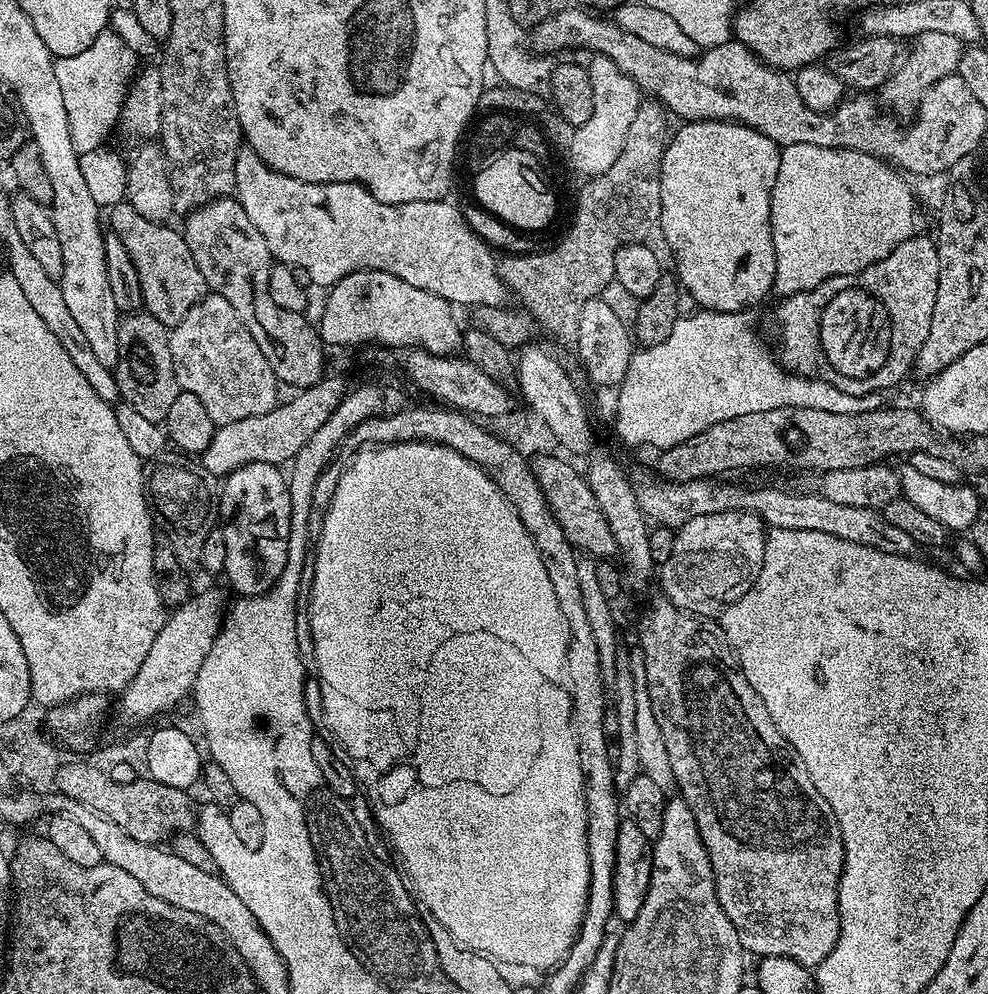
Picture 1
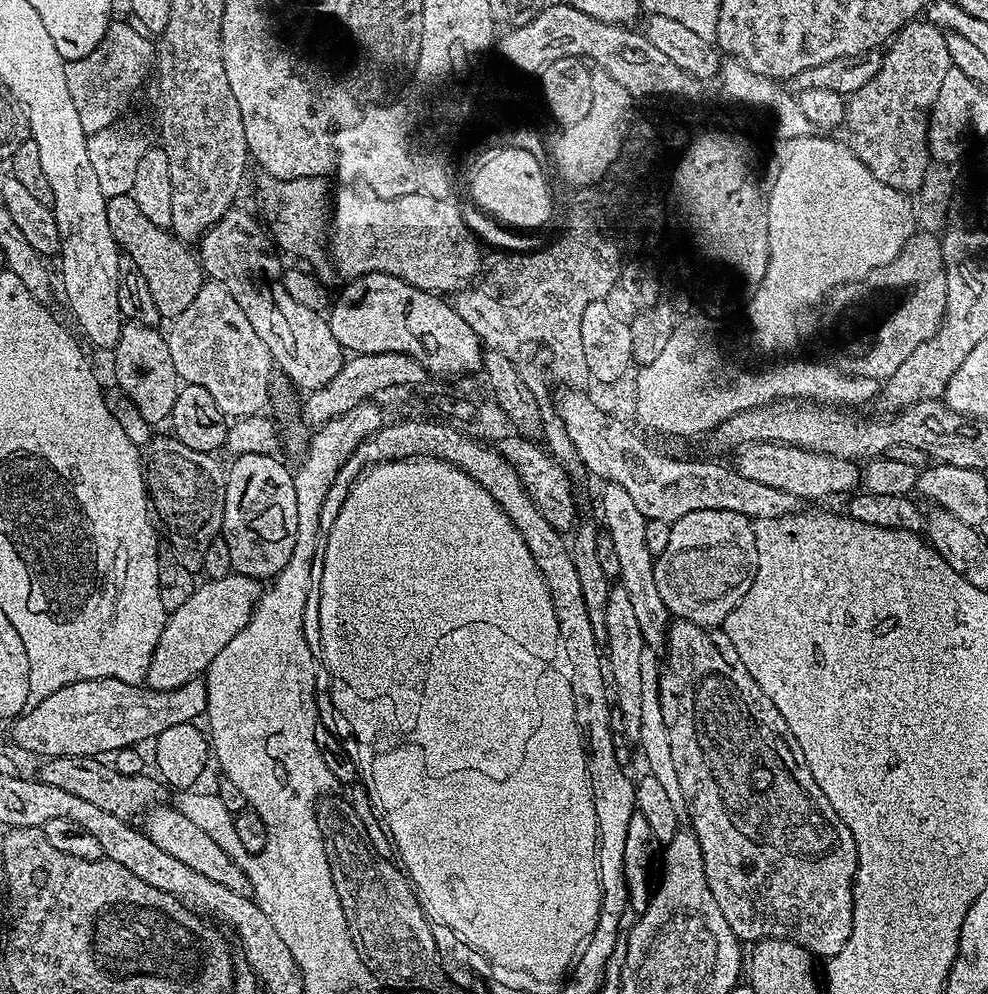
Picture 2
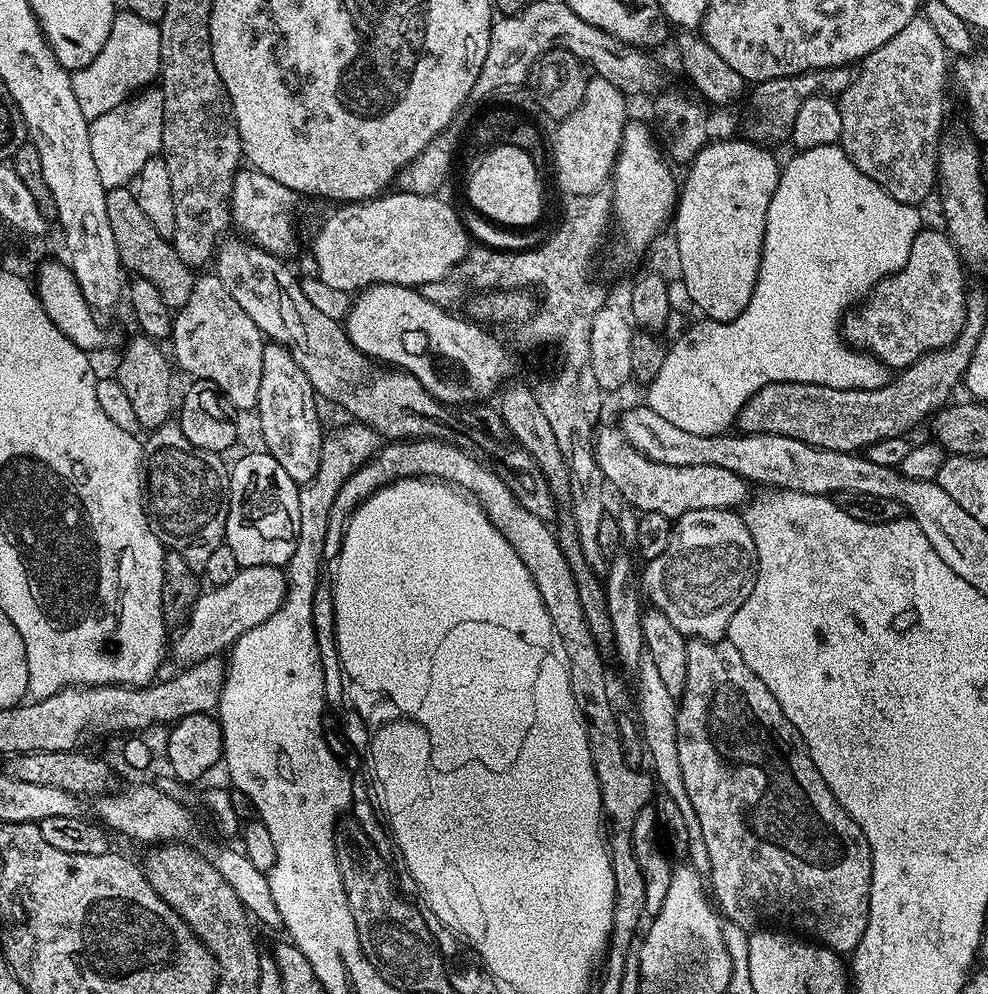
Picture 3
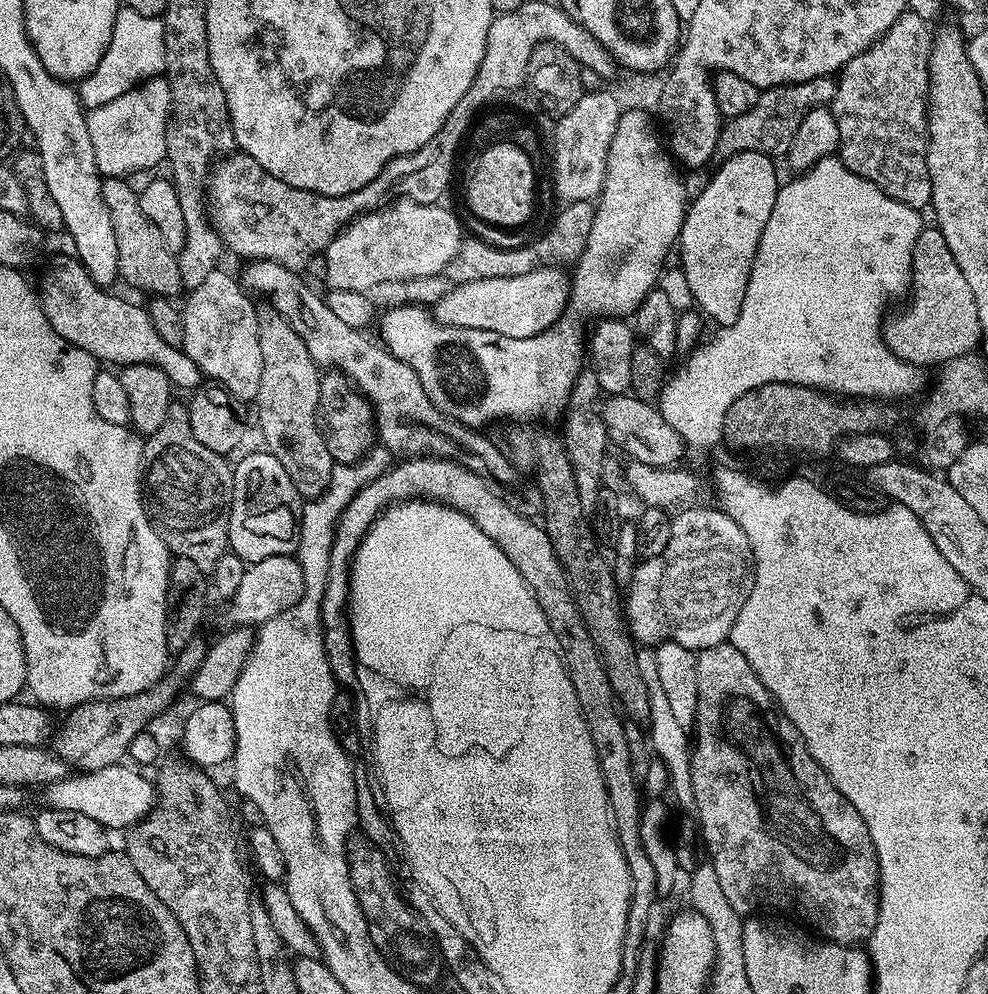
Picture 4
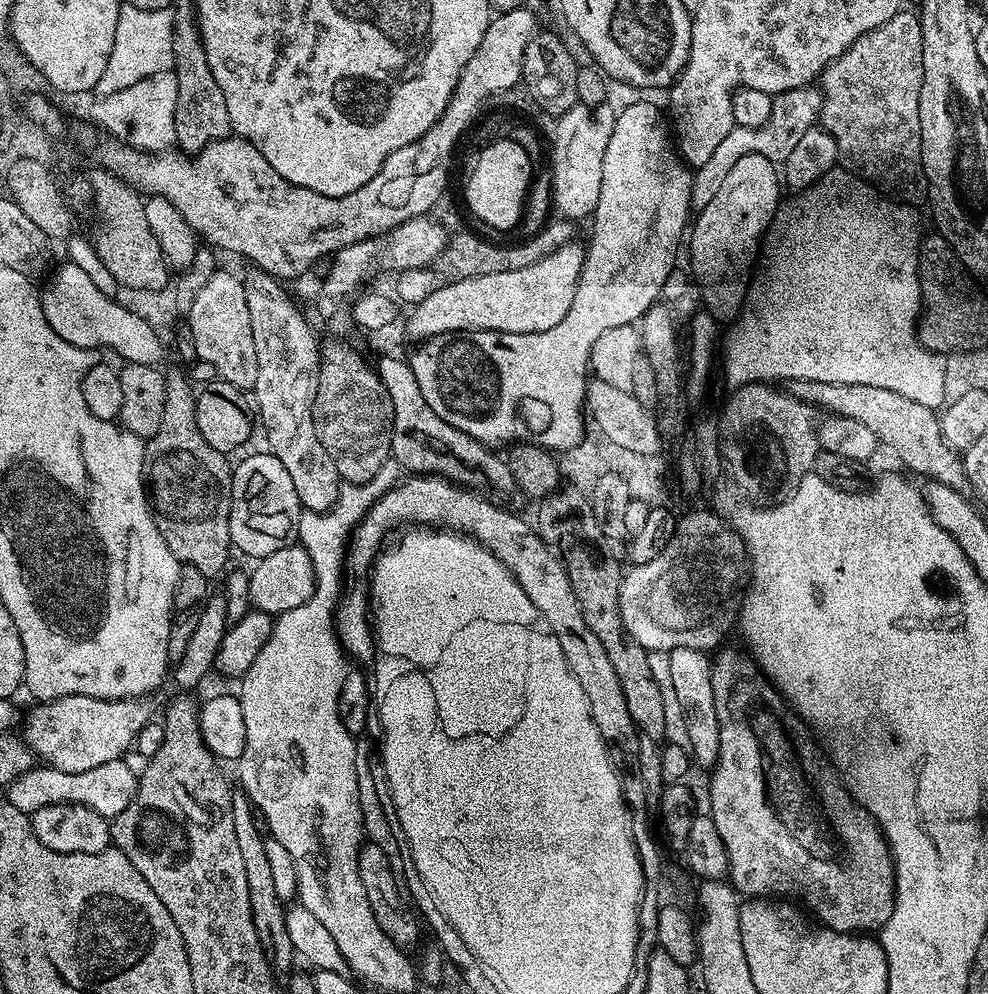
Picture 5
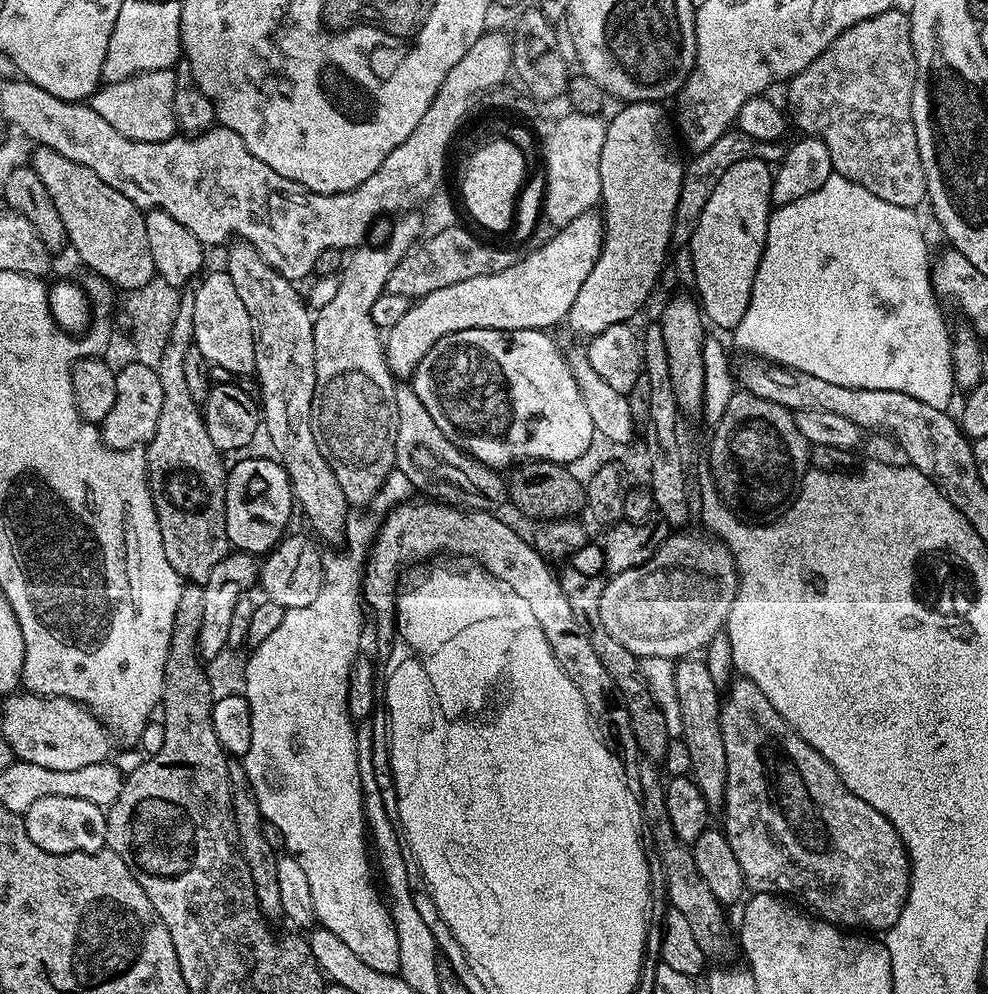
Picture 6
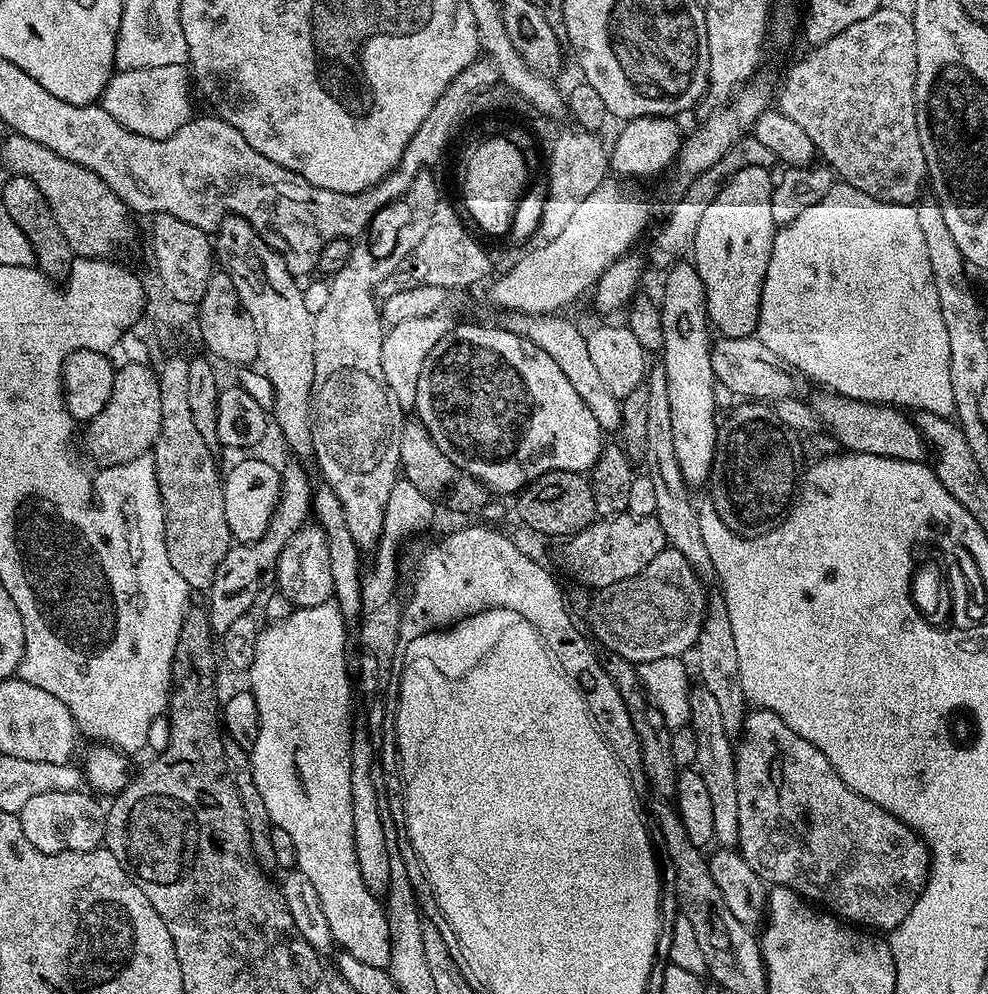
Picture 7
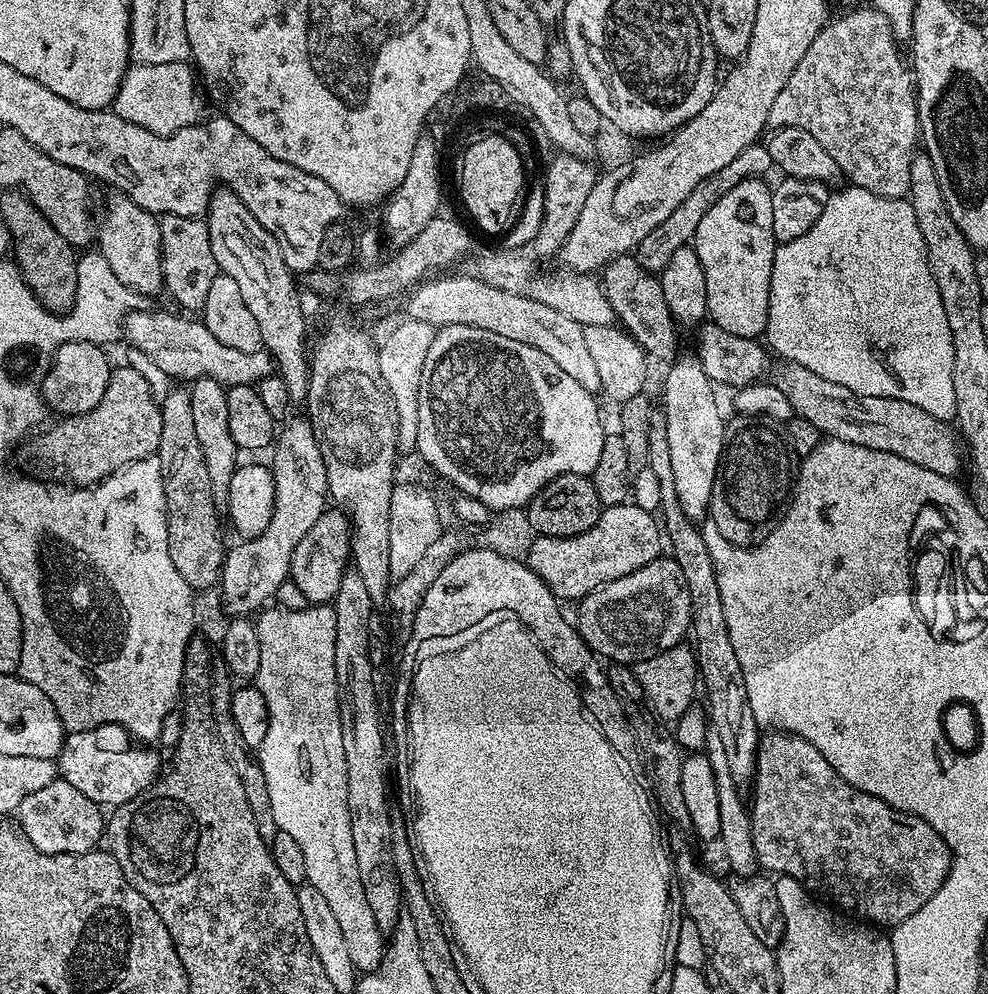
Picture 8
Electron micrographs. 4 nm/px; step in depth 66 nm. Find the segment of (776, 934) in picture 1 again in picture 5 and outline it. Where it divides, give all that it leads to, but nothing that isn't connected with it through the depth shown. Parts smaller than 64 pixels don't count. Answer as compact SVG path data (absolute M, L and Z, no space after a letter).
M717 651L710 664L712 667L714 710L716 711L716 721L718 722L720 733L718 734L718 756L716 763L710 769L712 781L708 784L709 809L707 808L707 811L711 815L714 826L717 827L718 836L728 855L727 879L730 881L732 888L744 898L780 897L791 898L793 901L801 900L801 902L796 902L803 905L823 927L833 928L835 932L850 932L853 934L875 933L883 928L885 922L890 918L890 914L894 910L894 902L896 901L896 867L892 861L892 851L888 849L884 833L881 832L880 826L874 817L853 798L851 792L848 791L848 785L837 775L833 765L826 762L823 755L820 755L821 757L816 756L815 750L810 745L799 744L788 733L787 726L780 721L779 714L771 712L764 705L764 696L760 693L760 684L755 680L755 676L758 676L758 669L755 663L743 651L741 651L742 653L724 651Z

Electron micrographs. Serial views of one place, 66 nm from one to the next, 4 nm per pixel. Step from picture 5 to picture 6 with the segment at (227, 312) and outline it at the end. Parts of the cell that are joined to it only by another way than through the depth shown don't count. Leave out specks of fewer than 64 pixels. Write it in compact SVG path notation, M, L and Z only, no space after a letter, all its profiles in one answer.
M220 270L206 276L194 288L192 342L202 350L209 365L222 366L236 378L251 377L256 370L256 355L250 314L246 314L246 306L242 306L242 298L238 298L238 289L227 271Z

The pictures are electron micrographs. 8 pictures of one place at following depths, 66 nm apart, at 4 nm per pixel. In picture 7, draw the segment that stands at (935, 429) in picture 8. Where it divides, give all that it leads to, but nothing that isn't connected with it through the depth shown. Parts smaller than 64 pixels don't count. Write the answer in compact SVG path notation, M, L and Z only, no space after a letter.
M820 390L816 397L811 397L810 403L821 425L836 436L841 449L893 456L895 460L920 462L925 459L926 441L917 430L915 419L907 411L891 403L869 402L864 398L842 396L831 390Z

